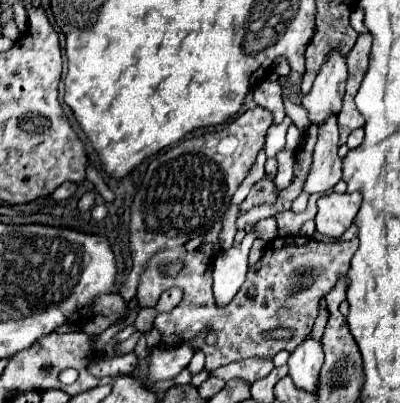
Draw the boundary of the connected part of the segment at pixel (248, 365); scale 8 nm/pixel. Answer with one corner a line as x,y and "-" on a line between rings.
254,356
254,358
230,362
230,364
222,366
222,368
218,368
218,370
214,370
212,376
218,376
218,378
222,378
226,382
232,376
238,376
238,378
242,378
246,382
256,382
256,380
268,376
272,372
272,368
274,368
272,358
258,358
258,356

